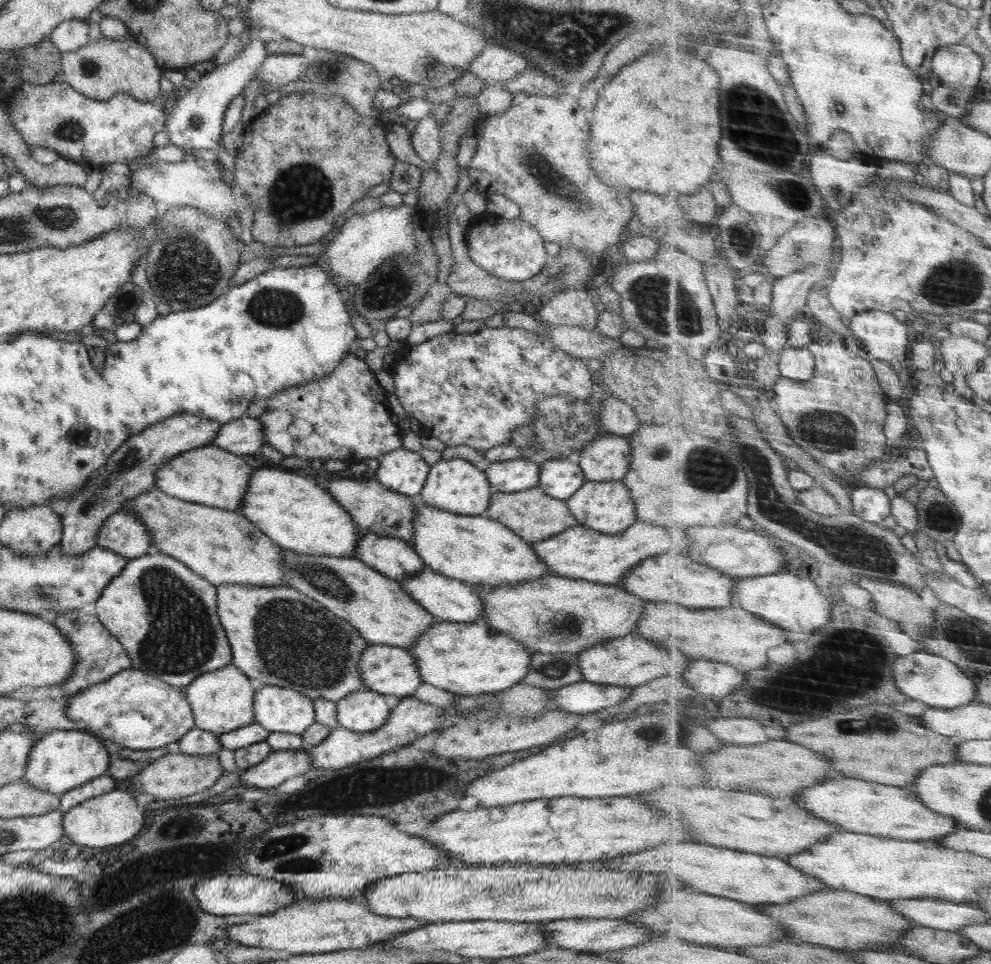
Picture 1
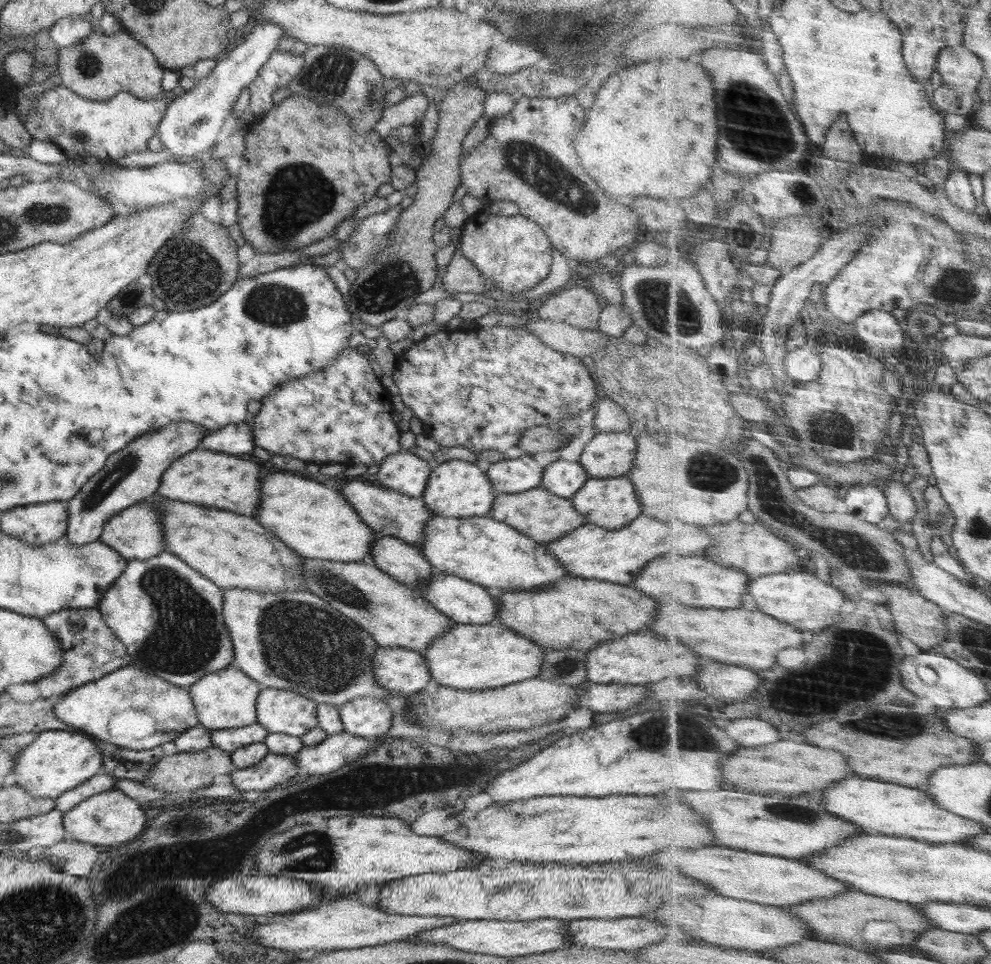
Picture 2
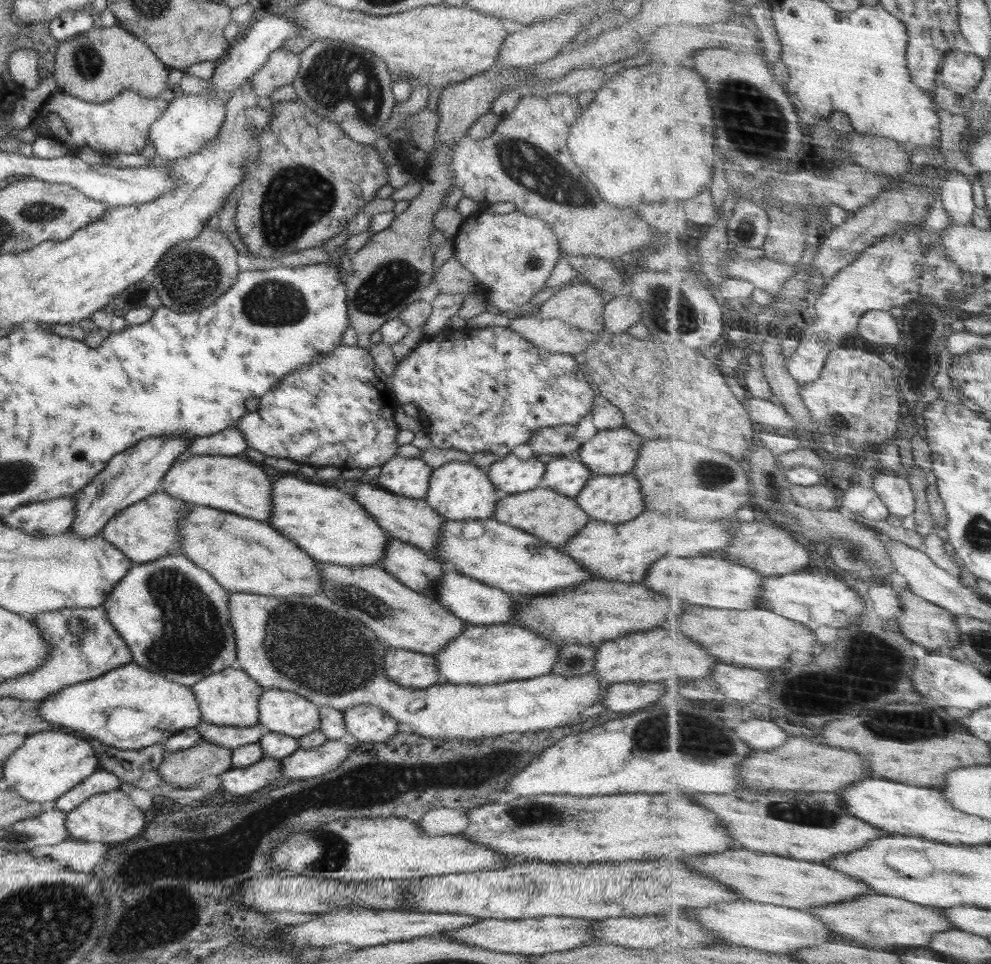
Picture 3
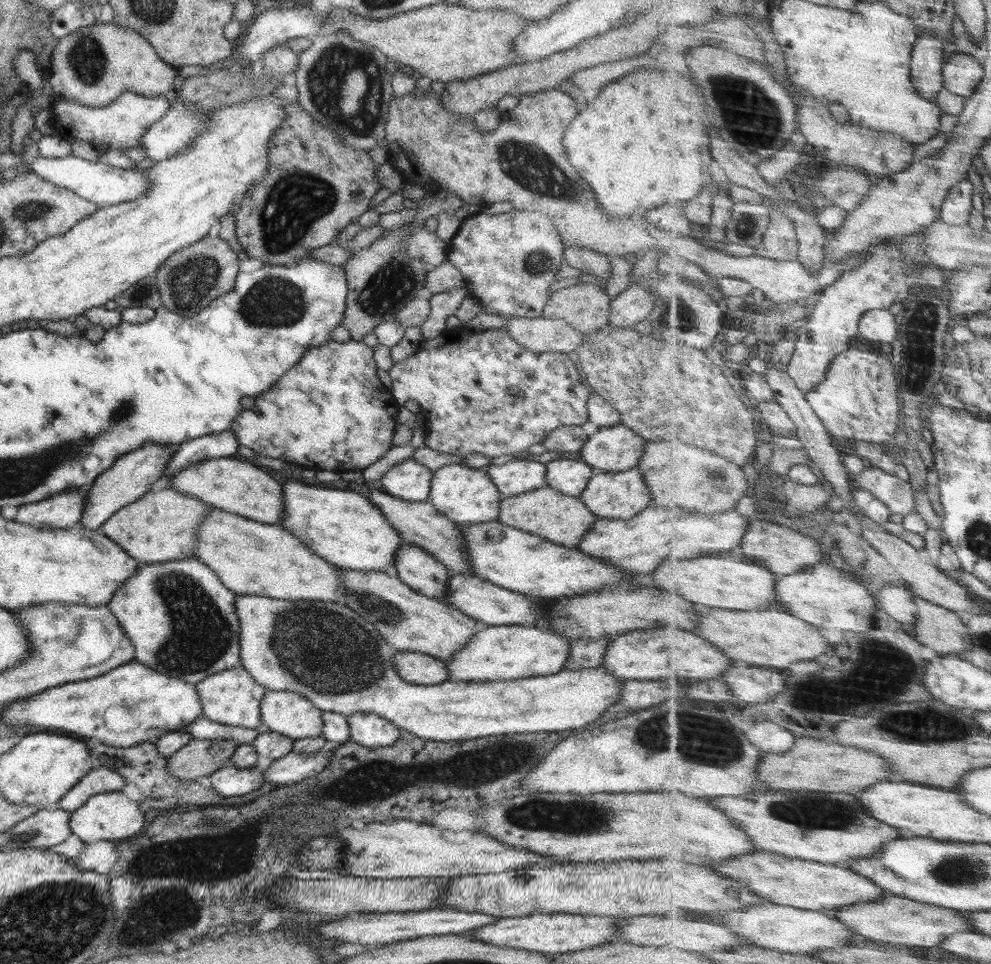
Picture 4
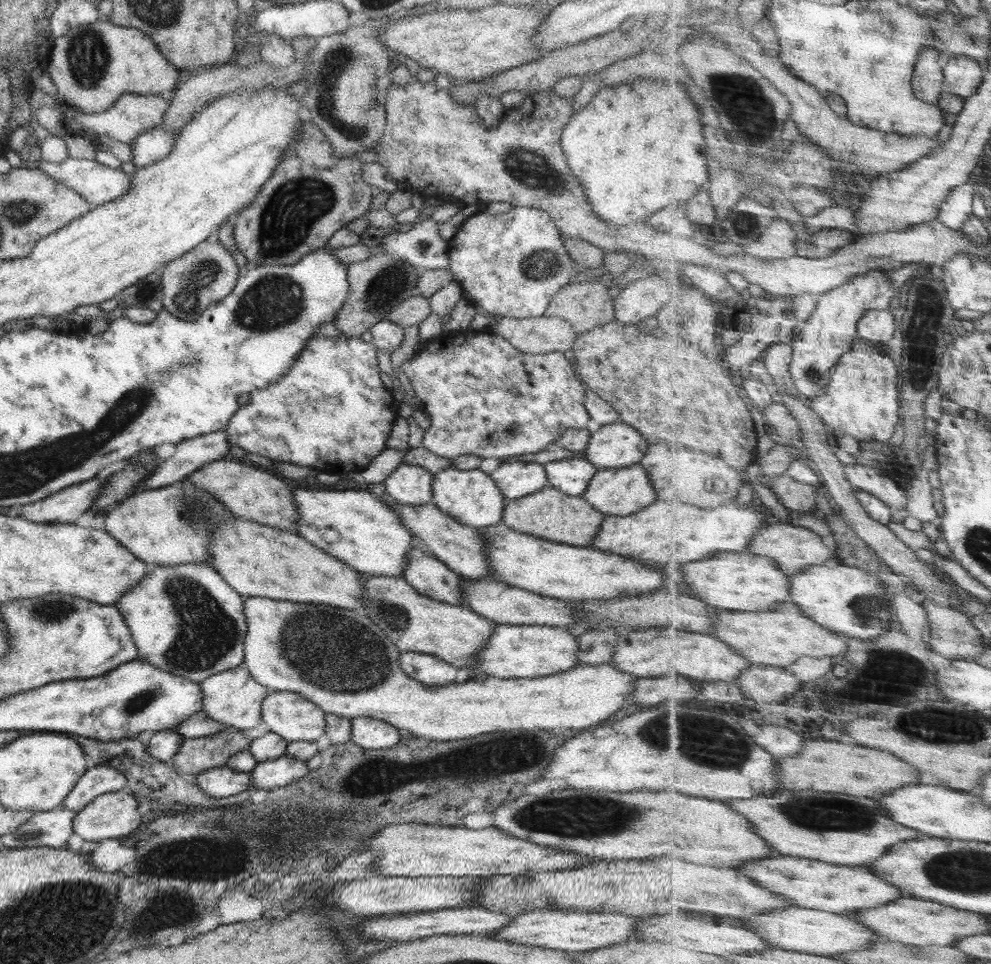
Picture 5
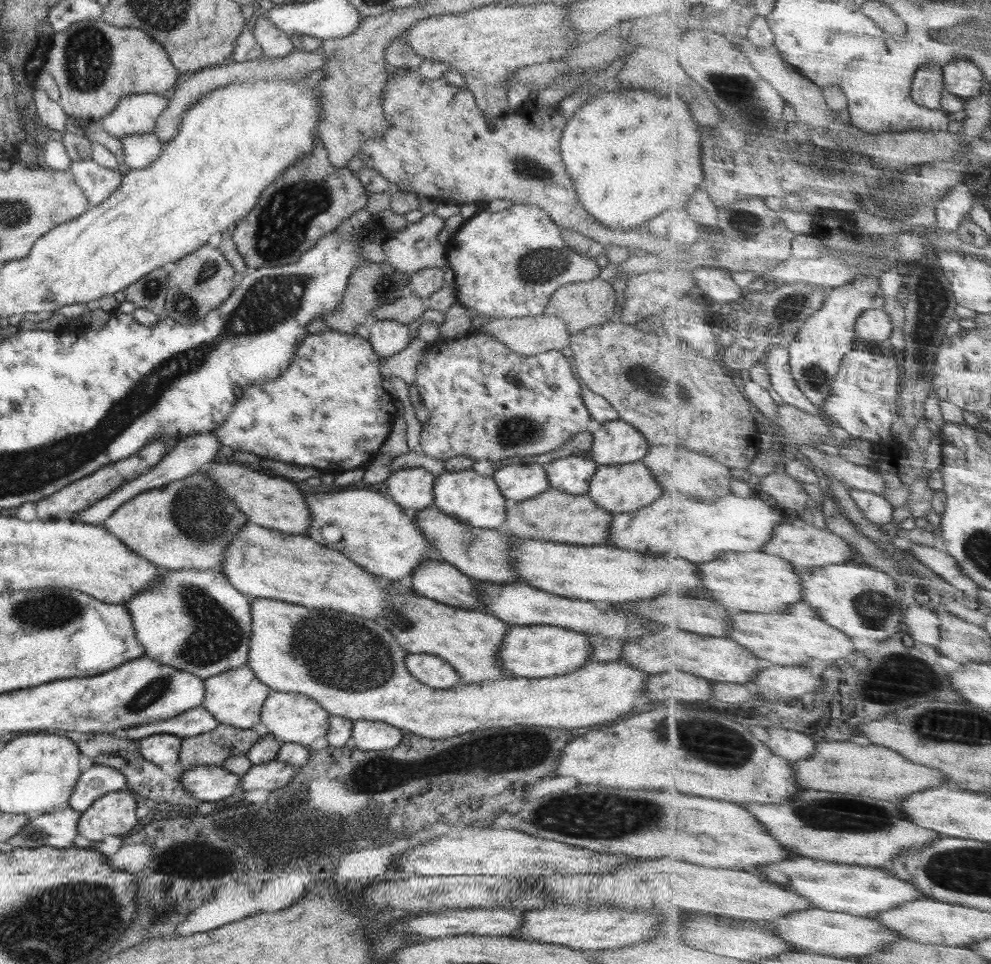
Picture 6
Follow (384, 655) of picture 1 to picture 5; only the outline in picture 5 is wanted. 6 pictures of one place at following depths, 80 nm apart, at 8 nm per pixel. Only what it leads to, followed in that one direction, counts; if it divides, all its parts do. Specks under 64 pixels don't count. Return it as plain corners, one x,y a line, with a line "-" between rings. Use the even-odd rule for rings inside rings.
401,652
399,667
410,678
428,686
442,686
470,680
468,672
426,653

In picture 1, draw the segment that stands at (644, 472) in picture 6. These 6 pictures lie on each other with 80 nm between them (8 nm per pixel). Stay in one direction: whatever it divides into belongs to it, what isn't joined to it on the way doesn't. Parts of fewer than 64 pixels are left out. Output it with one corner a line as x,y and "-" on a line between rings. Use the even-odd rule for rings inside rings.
622,480
602,481
585,483
572,495
565,500
570,514
576,520
578,525
591,528
602,534
618,534
624,532
624,529
632,526
637,520
635,506
629,488

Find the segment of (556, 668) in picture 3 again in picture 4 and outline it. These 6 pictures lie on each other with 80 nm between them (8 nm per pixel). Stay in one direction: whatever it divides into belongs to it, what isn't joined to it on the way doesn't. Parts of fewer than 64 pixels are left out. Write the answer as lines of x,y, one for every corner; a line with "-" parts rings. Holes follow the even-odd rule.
612,637
577,638
570,642
569,657
563,664
562,670
582,670
596,668
603,664
603,656

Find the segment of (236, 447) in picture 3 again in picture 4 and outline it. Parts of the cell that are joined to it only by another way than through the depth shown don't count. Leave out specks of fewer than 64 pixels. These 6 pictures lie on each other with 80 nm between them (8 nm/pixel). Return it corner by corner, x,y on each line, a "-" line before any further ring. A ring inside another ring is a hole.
230,429
188,439
185,443
179,444
178,450
173,452
169,466
159,479
166,478
168,481
175,472
201,460
233,457
238,452
238,446
236,435

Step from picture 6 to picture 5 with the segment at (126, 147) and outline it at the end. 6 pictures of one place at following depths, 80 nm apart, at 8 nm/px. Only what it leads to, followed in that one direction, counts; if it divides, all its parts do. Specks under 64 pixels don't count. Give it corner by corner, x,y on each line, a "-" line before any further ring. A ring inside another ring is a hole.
160,123
157,127
152,127
149,131
144,131
130,144
134,159
131,161
136,166
144,168
160,160
164,160
172,152
175,143
175,135

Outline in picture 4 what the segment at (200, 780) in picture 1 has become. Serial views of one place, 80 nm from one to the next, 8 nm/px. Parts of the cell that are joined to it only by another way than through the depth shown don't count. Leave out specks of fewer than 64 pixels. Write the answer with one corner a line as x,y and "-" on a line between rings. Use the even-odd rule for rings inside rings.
226,738
193,739
169,756
167,771
180,780
196,781
198,776
209,776
219,768
230,766
231,756
238,746
234,741
226,741

